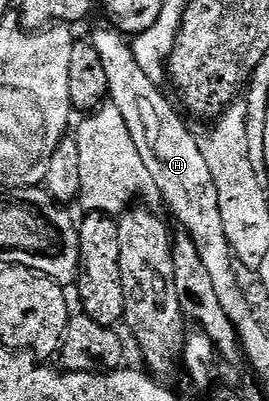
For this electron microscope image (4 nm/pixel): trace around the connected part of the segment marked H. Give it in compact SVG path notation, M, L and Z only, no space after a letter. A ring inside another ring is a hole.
M104 28L91 36L91 42L107 73L110 102L115 104L125 119L127 129L140 151L141 160L152 178L154 190L163 194L168 209L191 234L188 235L189 242L199 254L198 266L205 273L209 273L210 288L217 301L225 301L225 295L237 290L241 286L241 280L235 276L231 246L225 237L225 225L221 221L219 190L213 181L213 173L202 156L200 140L191 136L178 108L171 105L163 95L164 92L151 83L139 68L126 38L114 28Z

